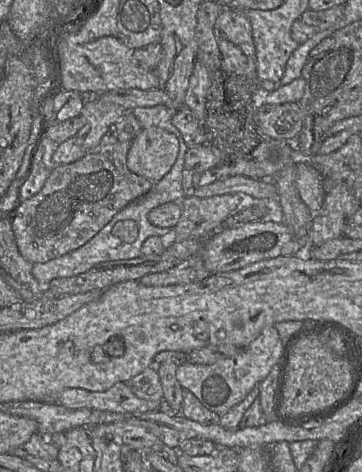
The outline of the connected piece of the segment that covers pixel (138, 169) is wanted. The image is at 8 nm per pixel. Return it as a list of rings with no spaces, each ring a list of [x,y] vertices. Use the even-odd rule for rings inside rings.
[[[142,128],[131,140],[127,168],[134,174],[156,183],[175,164],[179,153],[178,137],[159,128]]]

